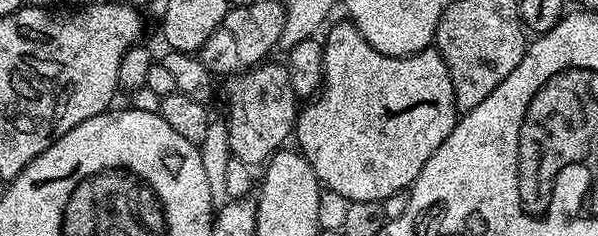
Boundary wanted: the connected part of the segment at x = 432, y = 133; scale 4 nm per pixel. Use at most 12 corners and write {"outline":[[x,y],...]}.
{"outline":[[336,24],[294,140],[324,188],[411,189],[454,130],[439,52]]}

